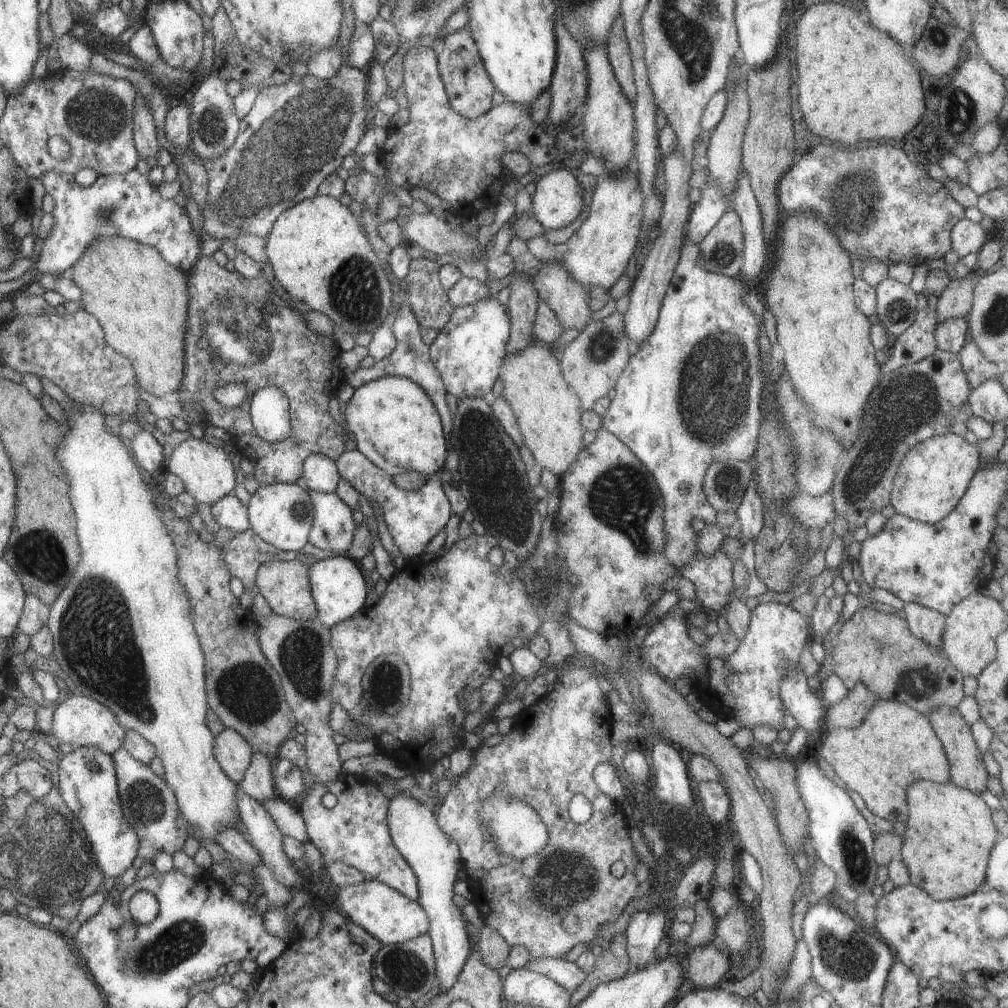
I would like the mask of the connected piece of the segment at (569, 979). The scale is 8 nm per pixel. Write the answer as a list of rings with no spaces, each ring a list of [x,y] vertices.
[[[530,958],[523,969],[552,978],[570,995],[586,980],[586,973],[575,962],[563,958]]]

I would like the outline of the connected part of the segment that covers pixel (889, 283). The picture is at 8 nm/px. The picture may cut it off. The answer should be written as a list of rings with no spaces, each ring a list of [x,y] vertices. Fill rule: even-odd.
[[[888,277],[875,289],[877,316],[890,336],[900,336],[916,320],[918,294],[910,285]]]

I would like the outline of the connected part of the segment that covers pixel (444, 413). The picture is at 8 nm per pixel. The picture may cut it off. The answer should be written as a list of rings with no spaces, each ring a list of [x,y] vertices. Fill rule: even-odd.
[[[404,302],[398,312],[394,314],[394,317],[389,321],[392,332],[397,340],[394,352],[383,358],[382,360],[377,360],[371,368],[358,367],[356,371],[348,375],[348,382],[354,388],[357,389],[359,386],[366,384],[374,379],[379,379],[385,376],[394,376],[397,377],[409,377],[410,380],[413,380],[416,384],[419,384],[428,396],[434,402],[438,414],[442,420],[444,434],[446,434],[446,446],[450,447],[450,439],[453,435],[453,413],[450,412],[450,408],[446,403],[446,387],[442,382],[442,377],[436,364],[432,362],[432,358],[429,355],[429,346],[424,343],[422,336],[420,335],[420,330],[422,328],[421,324],[418,322],[418,318],[414,316],[412,308]]]

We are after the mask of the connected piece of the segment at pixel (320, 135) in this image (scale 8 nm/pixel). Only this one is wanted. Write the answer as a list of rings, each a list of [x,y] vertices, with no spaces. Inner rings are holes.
[[[343,63],[338,74],[334,78],[328,78],[328,80],[322,80],[310,75],[309,73],[301,76],[292,74],[290,80],[286,84],[280,84],[280,86],[264,87],[260,90],[258,98],[254,101],[254,106],[250,109],[250,112],[240,119],[238,130],[238,136],[236,136],[236,142],[224,152],[224,154],[218,154],[214,160],[203,160],[204,168],[208,172],[208,202],[206,206],[200,207],[202,210],[203,228],[204,234],[208,236],[214,236],[216,240],[233,239],[234,236],[240,236],[240,234],[252,234],[252,236],[267,237],[270,234],[270,230],[276,222],[278,216],[285,210],[296,206],[302,200],[311,199],[317,195],[317,190],[322,181],[338,168],[342,166],[342,160],[354,151],[354,148],[360,142],[362,136],[364,136],[364,126],[369,126],[371,110],[369,99],[369,77],[367,70],[352,67]]]

